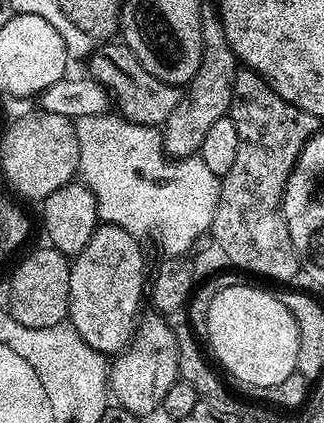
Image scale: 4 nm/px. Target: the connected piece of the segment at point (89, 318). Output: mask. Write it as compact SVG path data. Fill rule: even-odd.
M101 223L89 243L71 261L69 275L69 323L90 349L104 355L118 355L131 344L145 305L143 249L140 238L125 227Z

